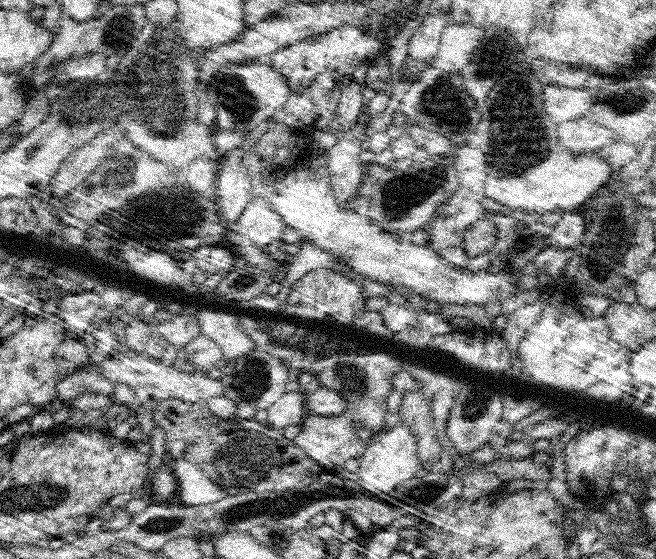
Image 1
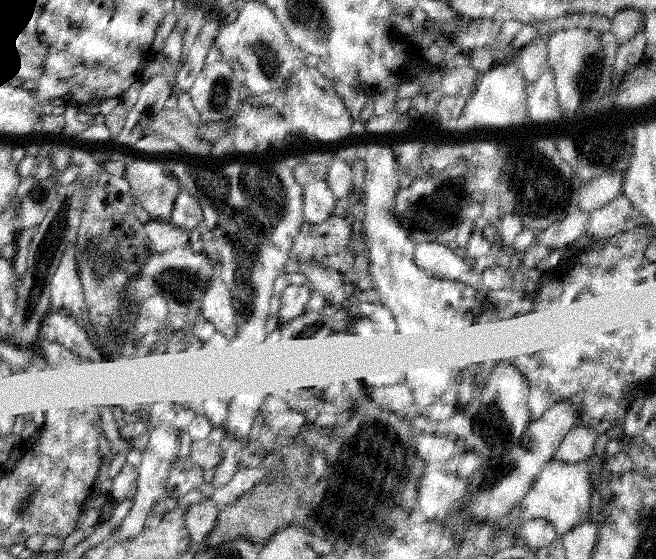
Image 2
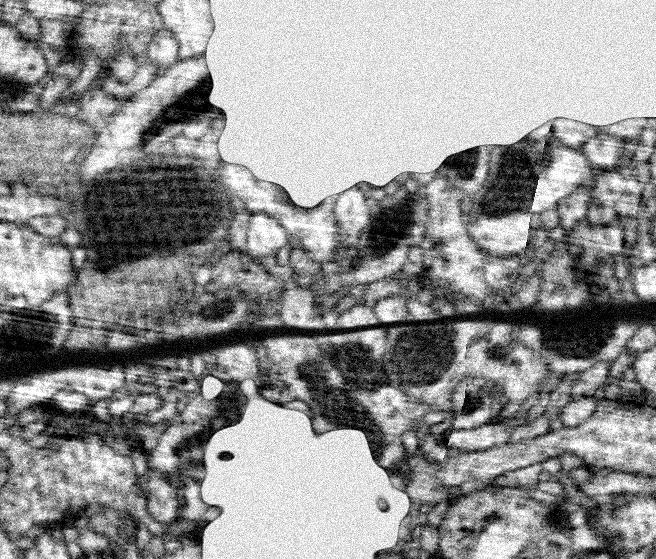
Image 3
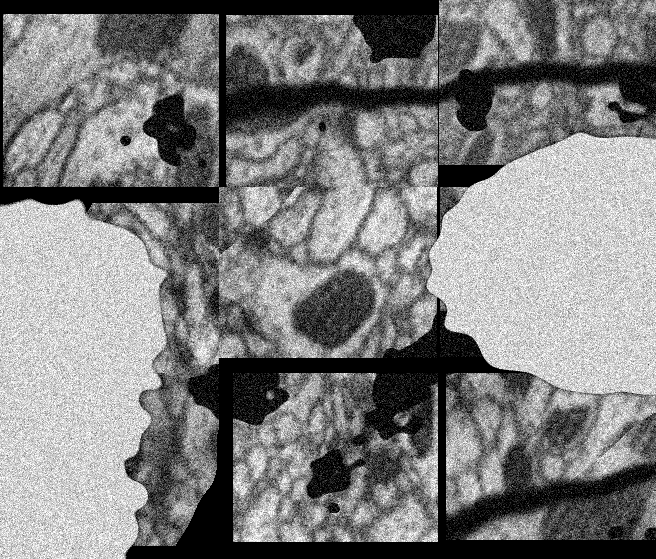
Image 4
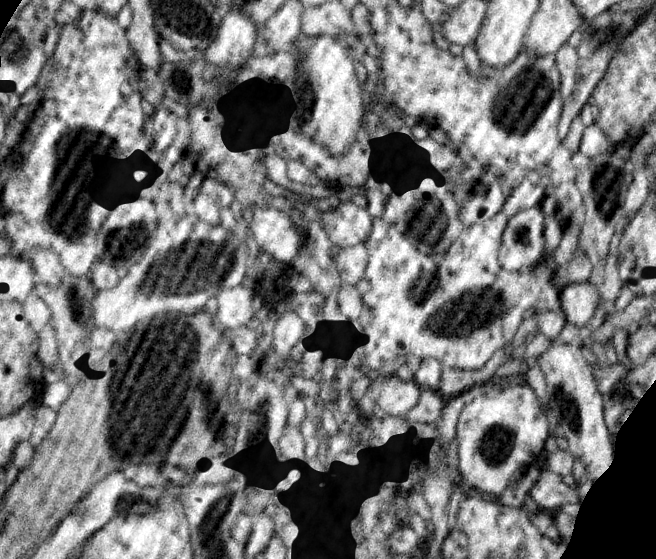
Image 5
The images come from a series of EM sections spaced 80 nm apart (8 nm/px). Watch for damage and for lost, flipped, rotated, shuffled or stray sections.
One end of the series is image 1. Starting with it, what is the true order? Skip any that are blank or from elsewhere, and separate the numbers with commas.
1, 2, 3, 4, 5

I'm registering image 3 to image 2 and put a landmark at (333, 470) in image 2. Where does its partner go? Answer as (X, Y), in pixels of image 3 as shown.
(154, 256)

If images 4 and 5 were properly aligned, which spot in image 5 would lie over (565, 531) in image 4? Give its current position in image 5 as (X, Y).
(126, 421)

